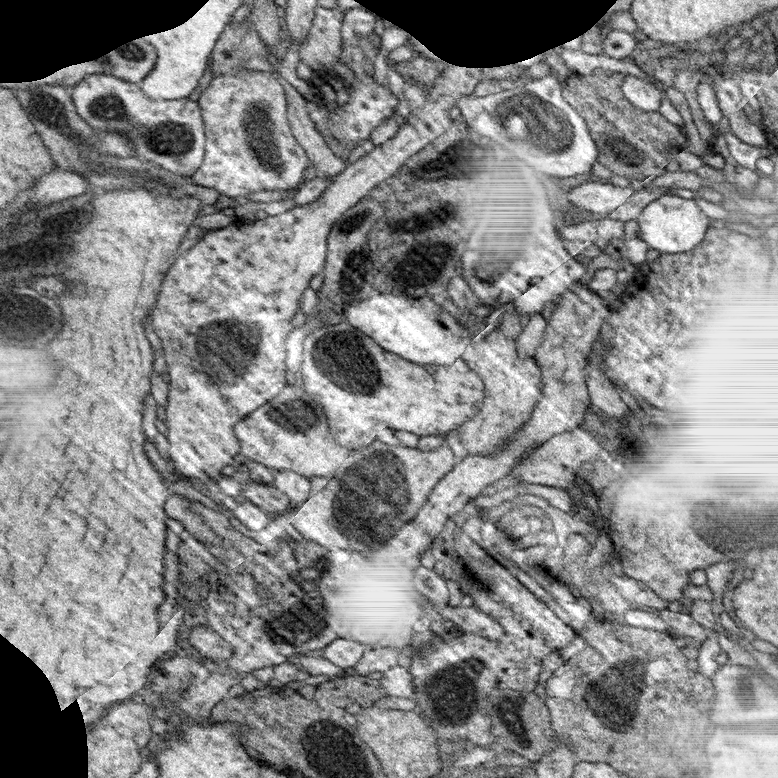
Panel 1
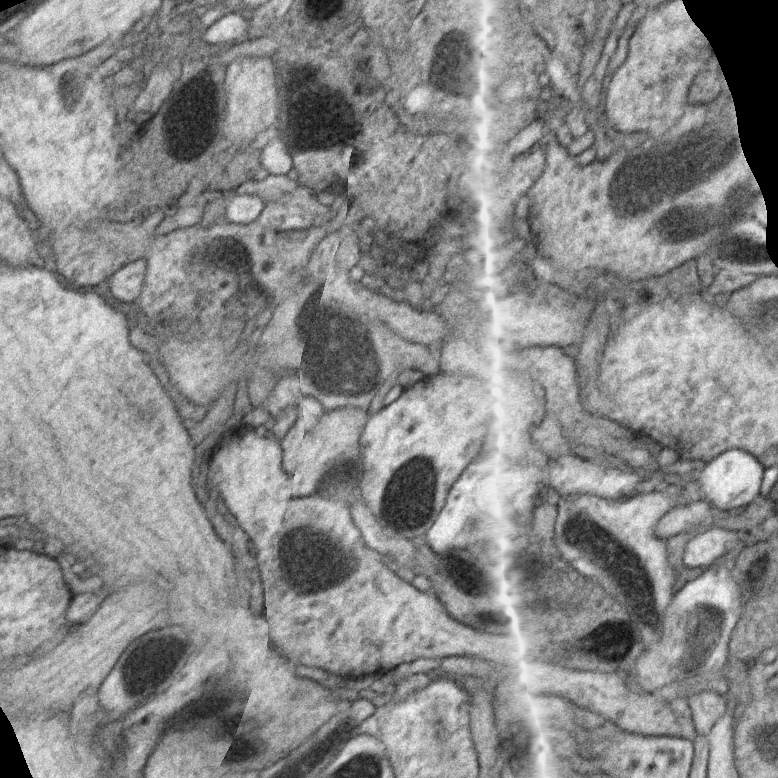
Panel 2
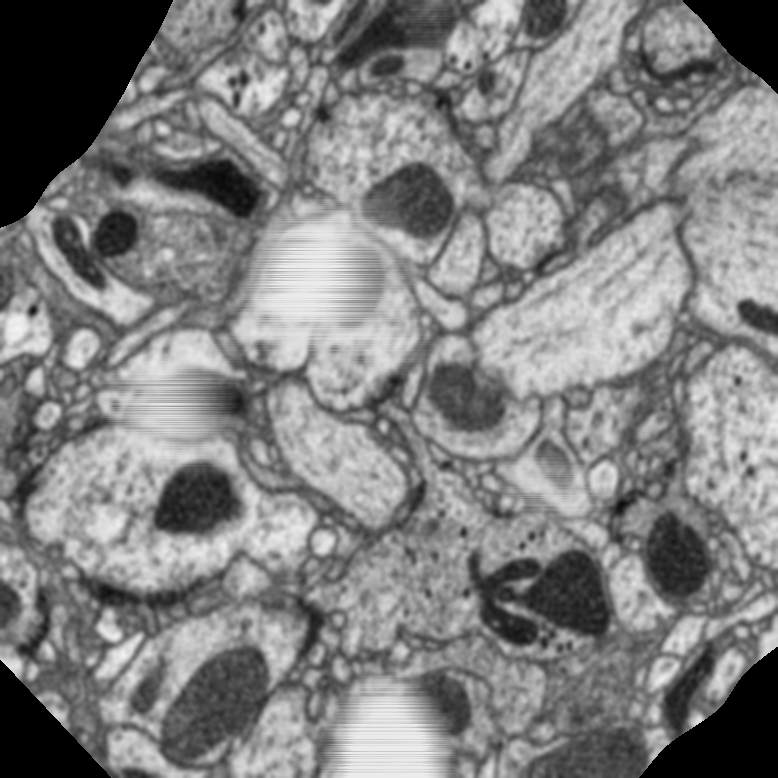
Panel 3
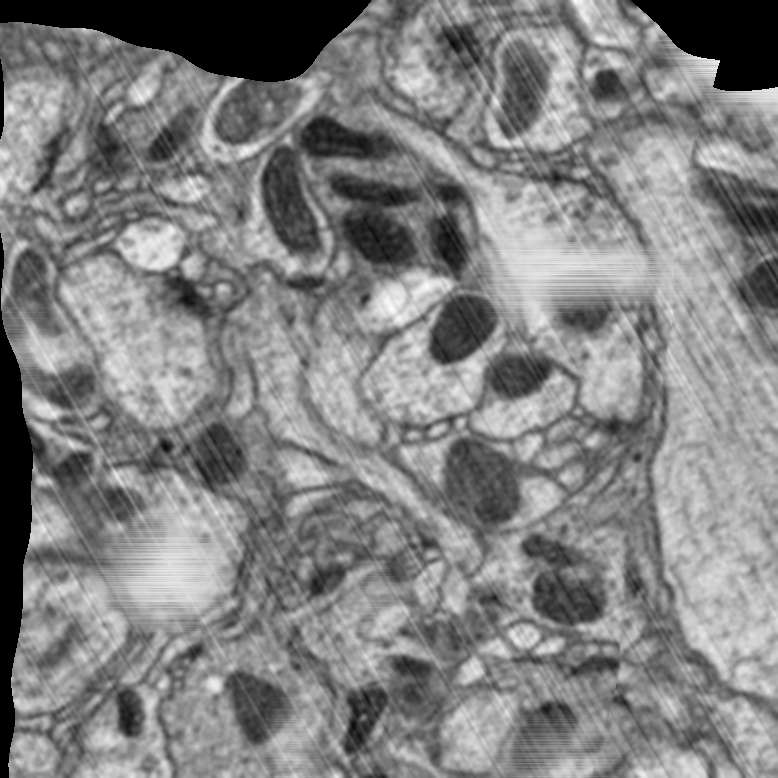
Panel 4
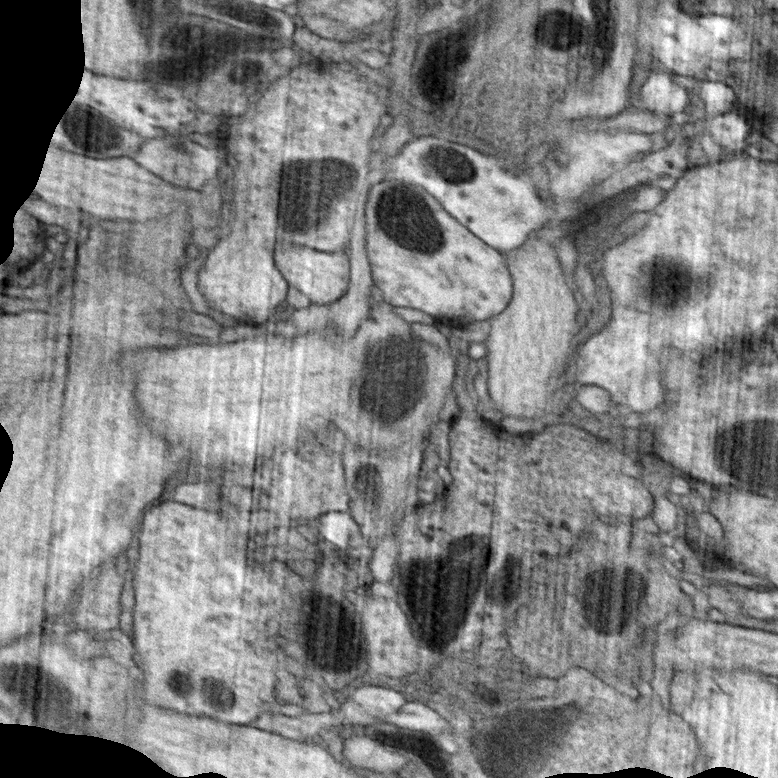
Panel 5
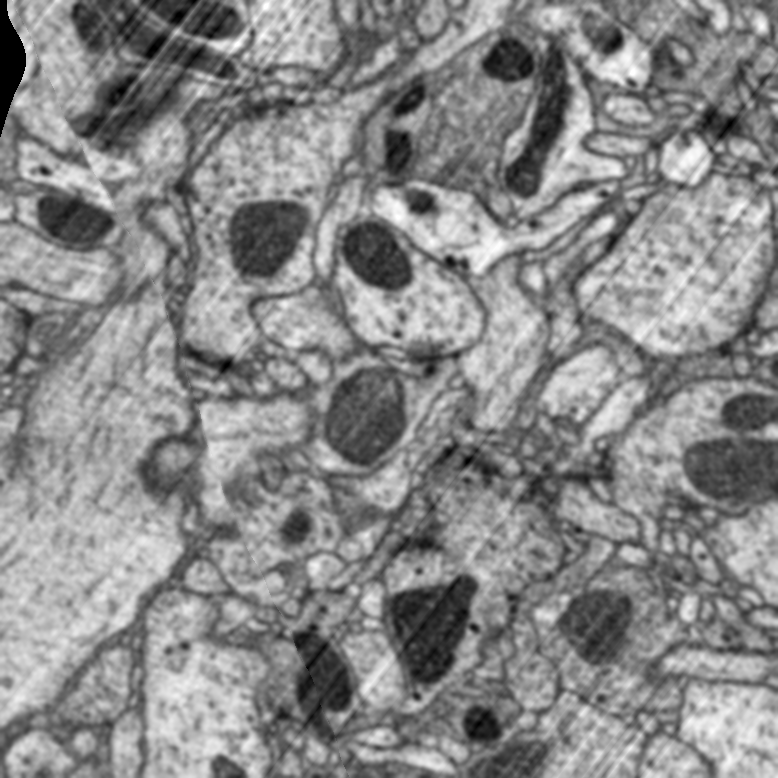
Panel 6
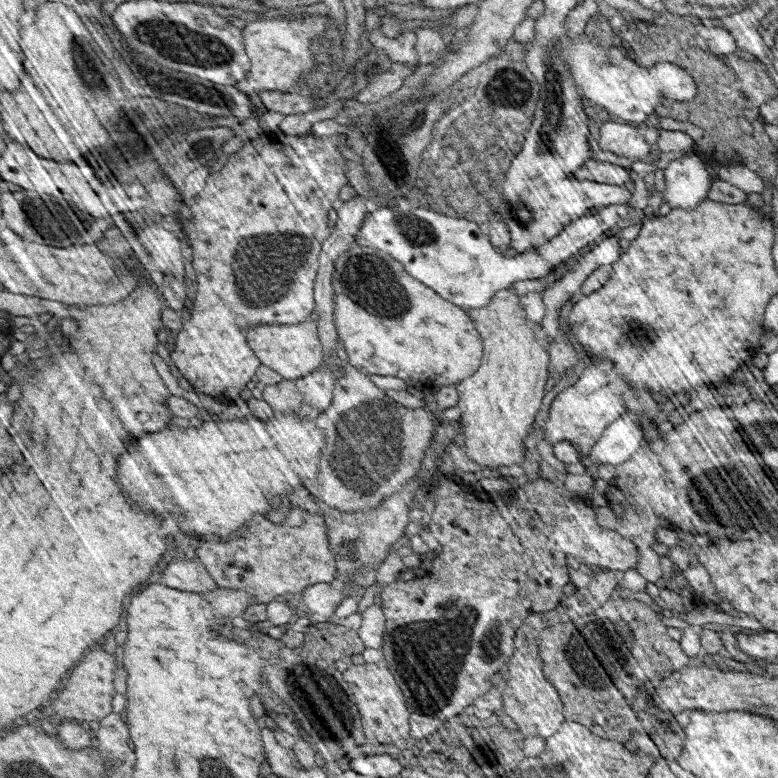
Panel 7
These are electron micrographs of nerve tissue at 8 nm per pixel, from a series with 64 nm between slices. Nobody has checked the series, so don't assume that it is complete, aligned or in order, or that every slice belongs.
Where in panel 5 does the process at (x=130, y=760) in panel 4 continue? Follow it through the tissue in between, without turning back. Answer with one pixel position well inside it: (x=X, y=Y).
(x=748, y=737)

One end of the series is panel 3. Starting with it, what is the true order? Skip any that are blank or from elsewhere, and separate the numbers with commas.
3, 5, 7, 6, 2, 1, 4

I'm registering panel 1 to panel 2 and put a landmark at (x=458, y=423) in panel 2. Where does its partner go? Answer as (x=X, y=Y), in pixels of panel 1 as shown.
(x=451, y=382)

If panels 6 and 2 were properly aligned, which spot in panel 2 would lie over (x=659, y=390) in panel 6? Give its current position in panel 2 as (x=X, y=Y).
(x=618, y=277)

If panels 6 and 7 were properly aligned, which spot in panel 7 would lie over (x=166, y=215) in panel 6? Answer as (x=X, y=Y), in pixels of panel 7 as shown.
(x=162, y=245)

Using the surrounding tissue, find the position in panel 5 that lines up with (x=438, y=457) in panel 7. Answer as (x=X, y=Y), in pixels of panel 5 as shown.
(x=460, y=393)

